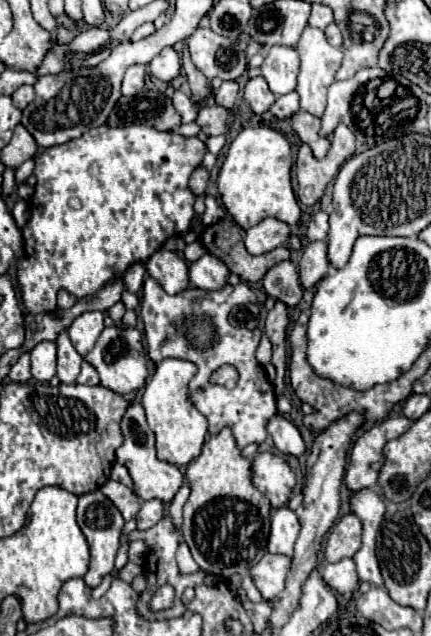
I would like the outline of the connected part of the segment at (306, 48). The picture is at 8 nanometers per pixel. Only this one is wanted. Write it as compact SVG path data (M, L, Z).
M306 26L302 32L302 38L296 46L296 52L300 54L300 62L302 62L300 74L298 74L298 88L296 88L296 92L300 96L300 108L320 118L326 108L326 90L334 82L334 74L342 64L342 50L330 46L322 30Z

